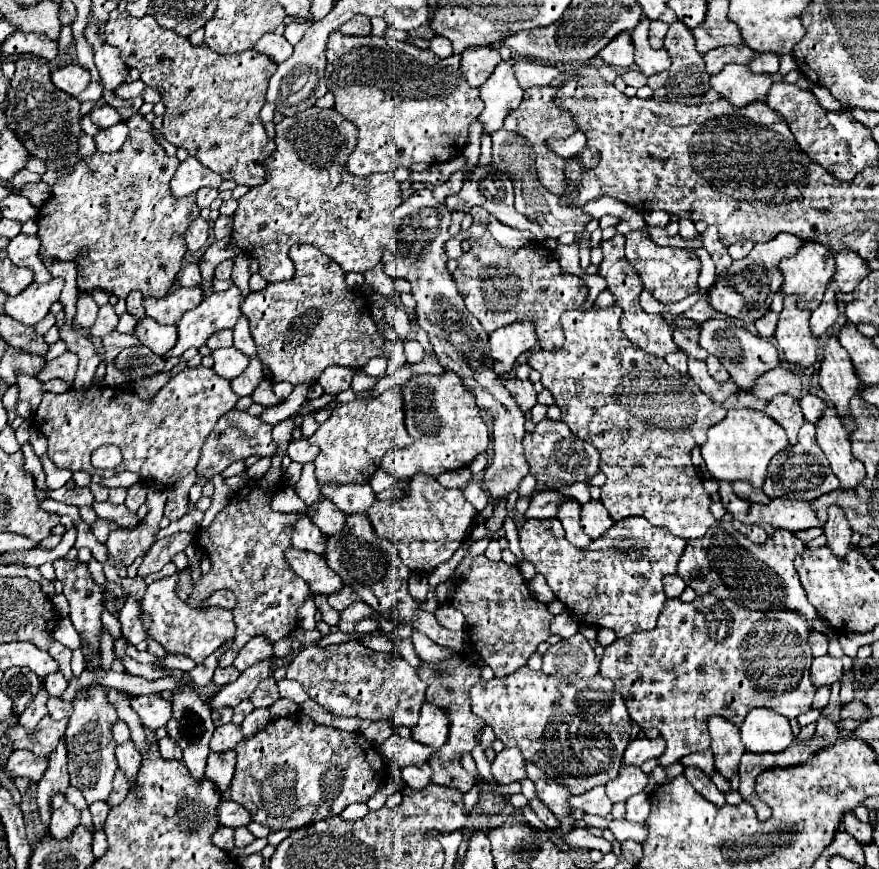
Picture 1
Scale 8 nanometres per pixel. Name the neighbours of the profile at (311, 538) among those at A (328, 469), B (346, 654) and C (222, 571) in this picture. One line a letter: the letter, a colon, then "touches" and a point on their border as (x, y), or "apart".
A: apart
B: apart
C: touches (293, 529)

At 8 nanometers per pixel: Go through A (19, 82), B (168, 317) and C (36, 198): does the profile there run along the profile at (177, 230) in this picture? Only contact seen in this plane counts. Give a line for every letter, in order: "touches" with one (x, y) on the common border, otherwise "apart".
A: touches (67, 172)
B: touches (163, 296)
C: touches (49, 197)

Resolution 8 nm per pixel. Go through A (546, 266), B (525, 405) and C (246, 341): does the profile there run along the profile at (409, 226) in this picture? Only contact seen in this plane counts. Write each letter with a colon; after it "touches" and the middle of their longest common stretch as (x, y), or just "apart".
A: touches (467, 307)
B: touches (517, 406)
C: apart

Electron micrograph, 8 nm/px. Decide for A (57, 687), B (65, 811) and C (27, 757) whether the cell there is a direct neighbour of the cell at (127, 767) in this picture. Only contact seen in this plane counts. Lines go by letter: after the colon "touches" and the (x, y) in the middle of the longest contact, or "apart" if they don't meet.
A: apart
B: apart
C: apart

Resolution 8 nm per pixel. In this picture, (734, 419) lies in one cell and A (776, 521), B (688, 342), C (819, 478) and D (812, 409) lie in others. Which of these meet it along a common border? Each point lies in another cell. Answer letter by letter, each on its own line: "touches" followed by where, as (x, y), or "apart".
A: touches (722, 480)
B: apart
C: touches (769, 462)
D: apart

